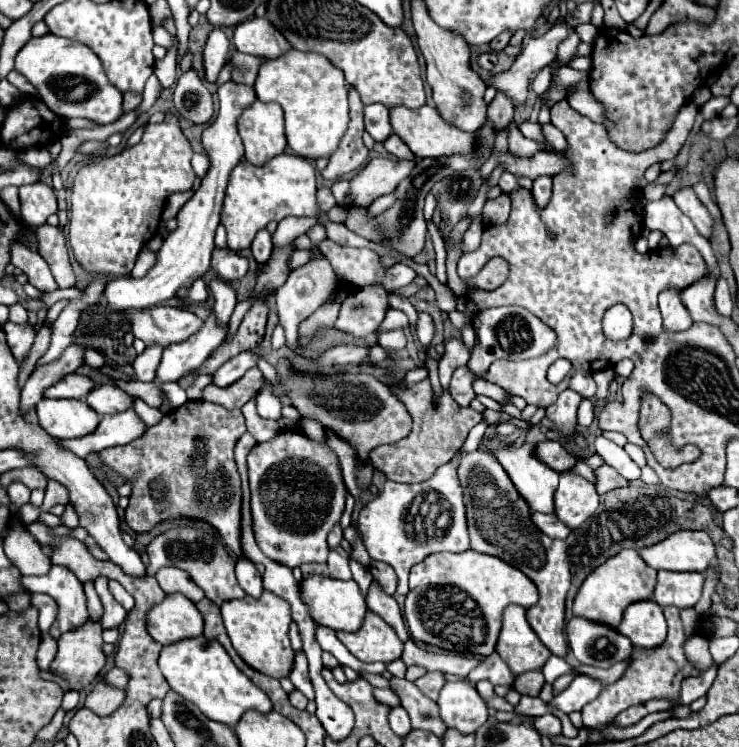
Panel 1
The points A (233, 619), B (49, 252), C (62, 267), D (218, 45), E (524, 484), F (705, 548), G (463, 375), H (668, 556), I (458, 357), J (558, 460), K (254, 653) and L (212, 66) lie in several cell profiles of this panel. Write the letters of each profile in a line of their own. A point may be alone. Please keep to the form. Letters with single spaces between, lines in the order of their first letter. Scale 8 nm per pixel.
A K
B C
D L
E
F H
G
I
J

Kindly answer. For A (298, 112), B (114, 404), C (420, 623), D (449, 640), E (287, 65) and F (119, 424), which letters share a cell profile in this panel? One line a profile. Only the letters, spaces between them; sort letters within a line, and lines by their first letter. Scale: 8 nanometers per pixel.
A E
B
C D
F

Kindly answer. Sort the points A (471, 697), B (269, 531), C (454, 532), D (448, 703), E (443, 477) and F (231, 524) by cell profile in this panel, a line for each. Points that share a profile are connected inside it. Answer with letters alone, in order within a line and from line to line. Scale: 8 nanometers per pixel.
A D
B
C E
F

